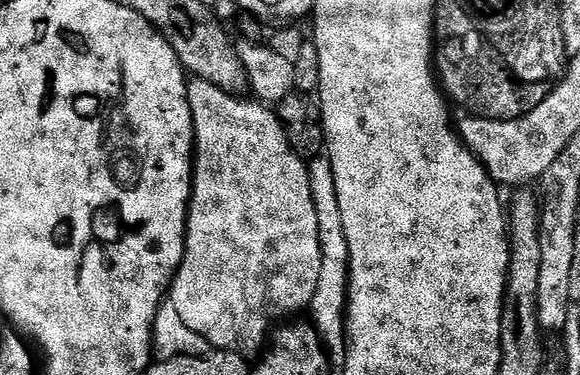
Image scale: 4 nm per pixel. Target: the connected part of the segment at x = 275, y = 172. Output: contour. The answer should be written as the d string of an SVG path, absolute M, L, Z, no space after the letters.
M192 80L187 86L189 111L192 115L192 127L195 129L195 152L191 170L191 201L187 204L187 238L185 239L183 261L175 271L175 279L169 290L169 303L181 315L181 323L189 327L189 331L197 331L207 341L212 350L225 353L241 353L252 355L263 345L263 340L272 332L271 324L282 317L291 317L310 306L313 295L317 291L317 279L321 279L321 243L317 227L317 207L313 207L313 191L307 174L308 162L296 155L285 139L285 131L281 127L278 116L266 104L254 99L240 99L226 93L221 87L213 87L213 83Z

